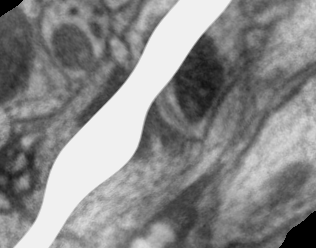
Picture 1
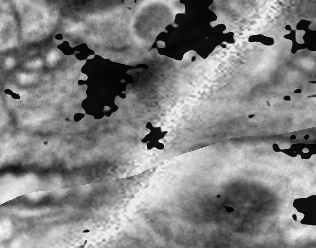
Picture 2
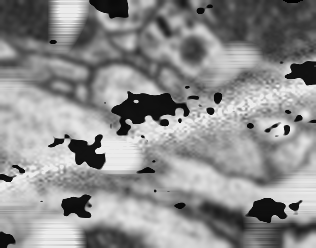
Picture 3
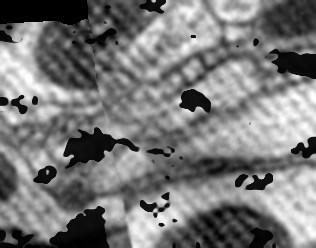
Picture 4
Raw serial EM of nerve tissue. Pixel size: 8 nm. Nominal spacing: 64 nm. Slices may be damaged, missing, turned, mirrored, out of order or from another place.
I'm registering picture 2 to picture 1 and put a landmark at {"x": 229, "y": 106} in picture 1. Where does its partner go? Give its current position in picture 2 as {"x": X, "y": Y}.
{"x": 228, "y": 109}

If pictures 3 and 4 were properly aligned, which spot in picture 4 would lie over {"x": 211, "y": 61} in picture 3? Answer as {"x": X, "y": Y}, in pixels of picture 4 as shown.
{"x": 150, "y": 52}

